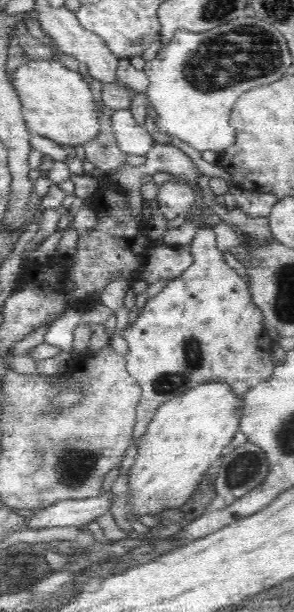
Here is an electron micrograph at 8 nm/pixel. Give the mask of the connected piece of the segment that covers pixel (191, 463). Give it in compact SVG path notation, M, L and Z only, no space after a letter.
M216 381L208 382L200 385L200 387L189 389L188 392L183 393L181 396L169 399L166 403L160 405L158 409L156 409L156 413L154 413L151 422L147 425L147 430L139 443L136 463L134 463L134 467L130 469L130 495L132 495L132 499L130 499L130 511L136 513L136 515L140 515L140 513L148 513L148 511L164 509L164 503L166 503L168 507L180 507L182 504L186 503L186 501L194 495L196 485L200 486L203 483L202 479L204 479L204 473L206 473L212 463L215 463L217 458L222 455L222 452L228 447L228 443L230 443L234 435L238 433L241 426L240 416L238 416L238 412L236 412L238 405L240 405L240 398L238 398L238 395L232 392L230 387L227 387L226 383L219 383Z

